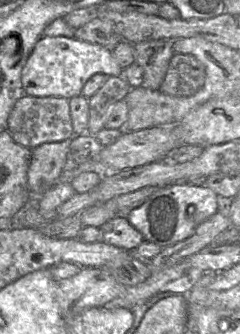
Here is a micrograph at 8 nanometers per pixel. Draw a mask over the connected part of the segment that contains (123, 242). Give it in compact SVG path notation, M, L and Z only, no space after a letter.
M118 214L100 227L101 240L107 244L134 252L144 240L143 235L127 220L126 214Z

